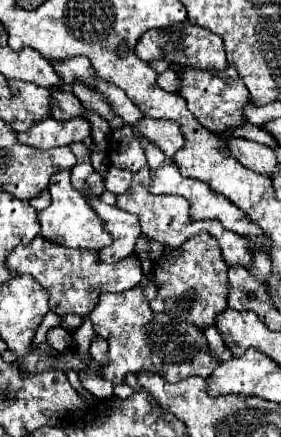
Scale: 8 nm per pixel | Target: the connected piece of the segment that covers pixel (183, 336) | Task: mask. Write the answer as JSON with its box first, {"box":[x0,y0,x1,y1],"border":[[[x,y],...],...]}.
{"box":[90,279,218,385],"border":[[[142,279],[136,287],[122,293],[102,293],[98,305],[90,313],[90,321],[94,323],[94,331],[102,333],[108,341],[108,363],[100,365],[96,375],[112,381],[114,385],[124,383],[126,375],[132,373],[156,373],[162,375],[168,383],[178,383],[190,375],[208,377],[218,361],[208,355],[208,341],[202,331],[192,327],[190,323],[172,321],[168,315],[158,315],[150,311],[150,303],[154,299],[154,283],[150,279]]]}

